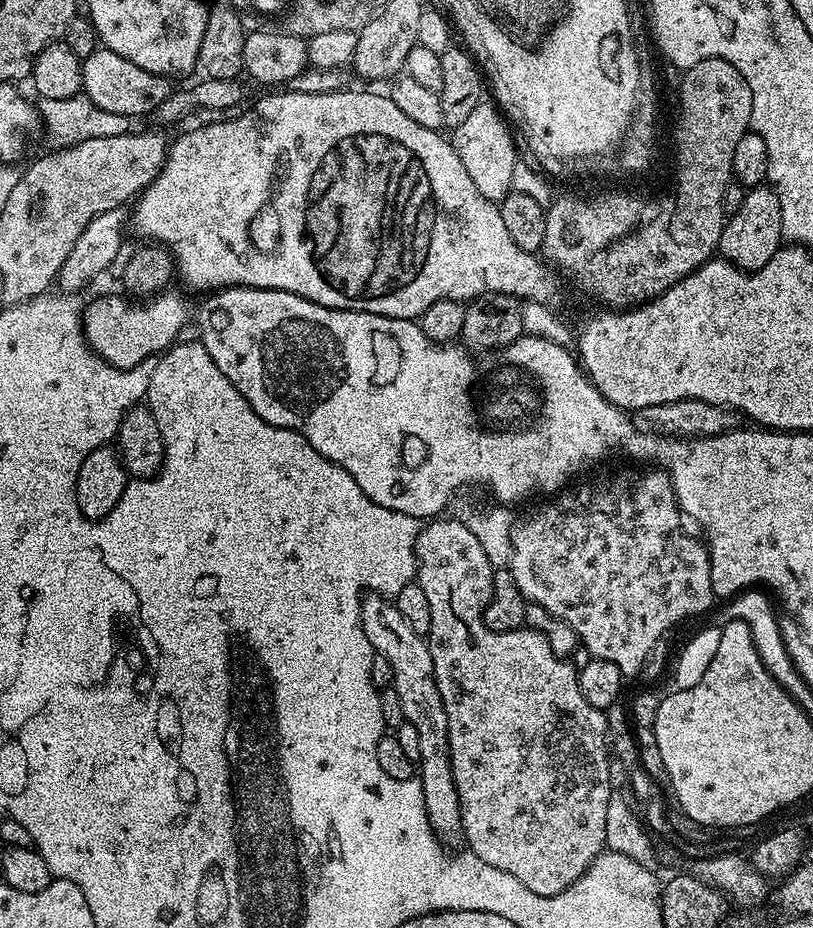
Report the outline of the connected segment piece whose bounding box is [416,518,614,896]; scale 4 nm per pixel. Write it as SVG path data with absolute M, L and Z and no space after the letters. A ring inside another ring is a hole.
M436 518L431 522L425 523L420 529L418 538L416 539L416 562L418 565L418 582L422 586L422 591L426 593L426 599L430 602L430 630L426 637L428 649L430 650L430 658L432 659L432 673L436 679L438 686L438 694L442 694L442 706L446 706L446 722L448 723L448 737L450 738L450 758L452 759L452 773L454 774L454 786L458 790L458 798L460 799L460 827L462 829L463 839L468 839L467 847L472 855L476 856L482 862L486 862L490 866L494 866L498 870L506 870L506 874L514 874L514 878L518 878L518 882L522 882L522 886L526 886L530 890L534 890L534 894L542 894L543 896L557 896L562 890L575 882L584 871L592 865L592 859L599 856L606 848L606 806L610 802L610 798L614 794L612 788L612 772L608 769L608 760L610 762L610 749L607 718L605 713L599 708L590 706L590 702L586 702L586 698L582 698L582 690L578 690L578 678L576 677L577 669L571 668L564 659L558 655L557 649L550 646L550 642L540 632L531 630L517 630L509 632L507 635L503 632L495 632L490 630L484 624L484 606L486 597L492 590L492 573L494 571L490 558L486 558L486 550L482 550L482 542L478 542L478 538L474 538L474 534L464 524L463 519L444 520L445 518Z

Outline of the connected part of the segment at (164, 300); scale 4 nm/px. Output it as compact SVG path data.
M170 291L145 299L145 304L127 304L120 296L90 301L83 309L83 334L89 347L106 362L124 369L138 367L143 359L171 348L188 320L188 304Z

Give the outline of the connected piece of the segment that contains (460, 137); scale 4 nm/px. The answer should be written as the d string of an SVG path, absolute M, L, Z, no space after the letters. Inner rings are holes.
M481 102L478 106L474 106L472 113L462 122L458 122L456 128L451 129L450 143L458 158L462 158L462 166L466 166L466 174L470 174L478 194L482 194L482 198L487 200L499 202L513 191L511 178L518 157L516 157L516 140L512 137L513 129L509 121L495 103L492 103L493 105L488 103Z

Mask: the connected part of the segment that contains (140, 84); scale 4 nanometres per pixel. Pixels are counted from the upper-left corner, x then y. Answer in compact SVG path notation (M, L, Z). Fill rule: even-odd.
M97 46L88 57L82 60L83 95L90 98L102 110L111 110L114 114L122 114L129 118L155 113L156 108L172 93L174 84L167 76L155 76L150 70L142 70L142 66L134 66L130 58L122 58L122 54L114 54L114 50Z

